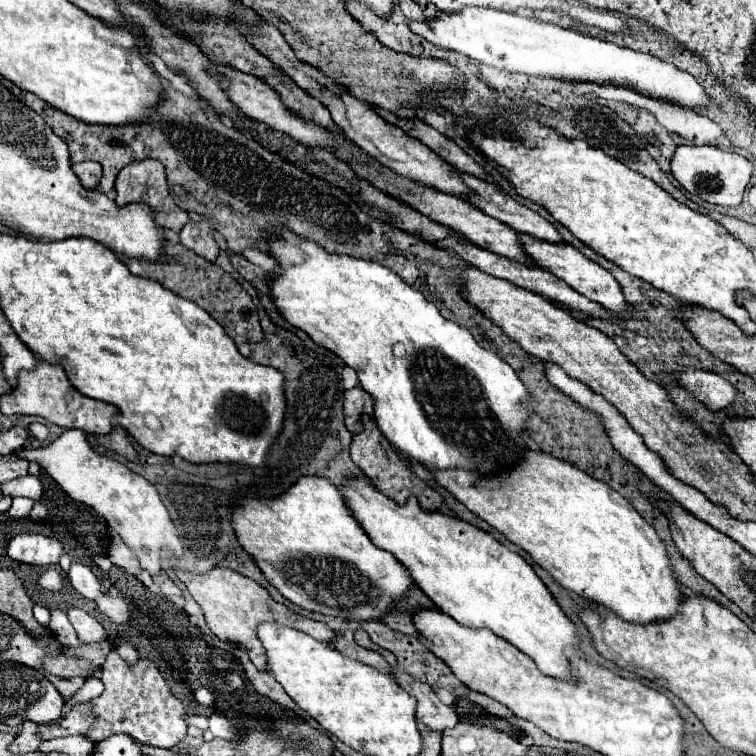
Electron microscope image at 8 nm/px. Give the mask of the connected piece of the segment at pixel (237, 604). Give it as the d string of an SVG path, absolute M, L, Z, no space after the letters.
M213 566L207 574L191 574L191 572L175 572L177 578L187 586L189 594L195 598L195 602L201 606L203 614L205 614L205 622L209 626L209 630L223 642L233 642L239 648L243 648L249 656L249 660L261 668L267 670L267 660L265 660L265 650L261 648L261 642L257 640L257 624L259 622L277 622L277 624L285 624L291 628L297 628L313 638L317 638L319 642L331 642L335 632L329 630L323 622L305 618L295 614L293 610L289 610L287 606L275 602L265 588L261 588L255 580L249 580L247 576L241 576L229 568L221 568L221 566Z

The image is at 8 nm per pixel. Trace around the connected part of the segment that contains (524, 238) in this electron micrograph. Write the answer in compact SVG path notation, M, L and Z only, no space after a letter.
M519 234L521 238L521 244L525 244L525 252L529 252L529 258L533 260L533 264L537 264L539 268L545 268L549 270L553 276L557 276L559 280L567 282L571 288L575 288L577 292L581 292L585 298L601 304L603 308L611 310L613 314L633 314L633 308L629 308L625 304L625 298L623 298L623 292L617 284L617 280L613 280L611 272L607 272L605 268L601 268L599 264L593 264L593 260L581 256L581 252L565 242L547 242L547 240L539 240L539 238L533 238L533 236L527 236L527 234Z

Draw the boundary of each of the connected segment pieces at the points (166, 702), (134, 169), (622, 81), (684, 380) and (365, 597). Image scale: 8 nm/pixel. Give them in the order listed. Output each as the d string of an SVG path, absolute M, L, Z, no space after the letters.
M111 652L103 664L101 682L105 684L103 694L89 704L97 718L95 725L86 734L93 743L114 734L129 734L147 746L173 748L187 736L187 712L181 700L171 694L167 682L151 660L139 658L135 664L127 664L119 658L117 652Z
M141 160L141 162L133 162L133 164L125 166L117 176L115 192L117 192L117 198L115 198L117 206L127 206L133 202L147 204L155 212L157 224L165 230L179 232L189 222L189 214L173 204L169 188L167 188L167 180L165 180L165 170L157 160Z
M469 6L459 12L439 12L439 16L433 20L409 22L407 26L411 32L423 36L435 46L471 56L493 68L523 72L531 76L549 76L567 82L627 86L639 94L669 98L677 106L691 110L705 108L711 104L711 98L705 94L703 86L689 72L683 72L673 64L573 30L563 30L553 24L535 22L519 14Z
M685 372L685 376L681 376L681 384L685 384L685 388L689 388L691 392L697 392L697 396L701 396L701 400L705 400L709 408L725 408L737 396L737 390L731 388L725 378L713 372Z
M301 476L301 480L275 498L243 496L241 504L231 510L231 524L241 548L253 558L257 568L261 568L269 584L289 602L311 612L349 620L379 620L413 584L407 570L389 552L371 544L369 536L347 510L341 490L319 476Z

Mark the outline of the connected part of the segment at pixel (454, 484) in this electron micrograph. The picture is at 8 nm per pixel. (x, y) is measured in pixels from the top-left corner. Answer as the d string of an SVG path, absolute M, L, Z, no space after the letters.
M525 448L525 452L521 454L521 460L511 466L511 468L505 468L503 472L495 474L495 476L479 476L477 472L469 472L469 470L463 470L463 468L453 468L453 470L431 470L427 468L439 486L443 486L445 490L449 490L461 504L465 504L473 514L477 514L481 520L485 520L489 526L493 526L495 530L499 530L509 542L513 542L515 546L523 548L533 560L535 564L539 564L541 568L545 568L563 588L579 594L581 598L589 600L589 602L595 602L599 606L605 606L609 610L613 610L617 616L621 616L623 620L627 622L635 622L635 624L647 624L647 622L655 622L655 620L665 620L669 616L673 616L681 604L681 598L683 598L683 592L681 592L681 584L675 580L675 574L671 570L671 564L669 564L669 558L665 554L665 544L661 542L661 538L657 536L657 532L653 530L653 526L649 526L641 516L639 512L619 494L615 492L609 484L601 482L601 480L595 480L593 476L585 474L583 470L579 470L577 466L565 462L565 460L559 460L551 454L545 454L545 452L539 452L539 450L531 450L531 448Z

